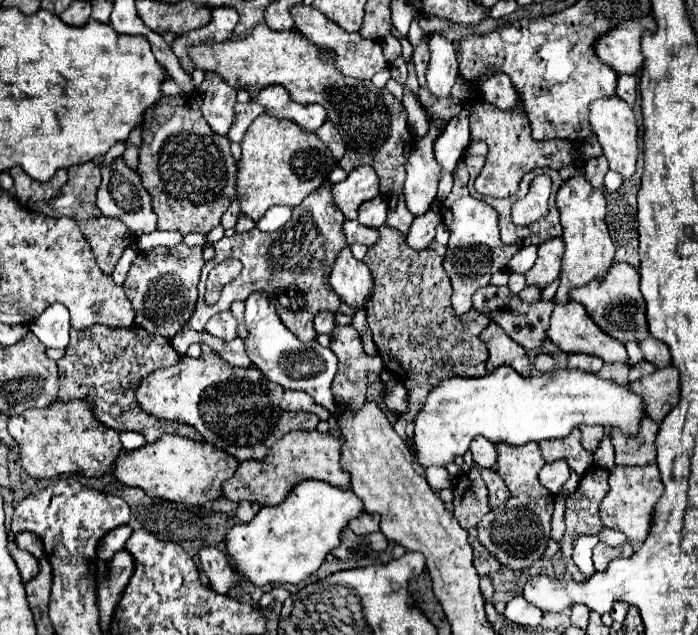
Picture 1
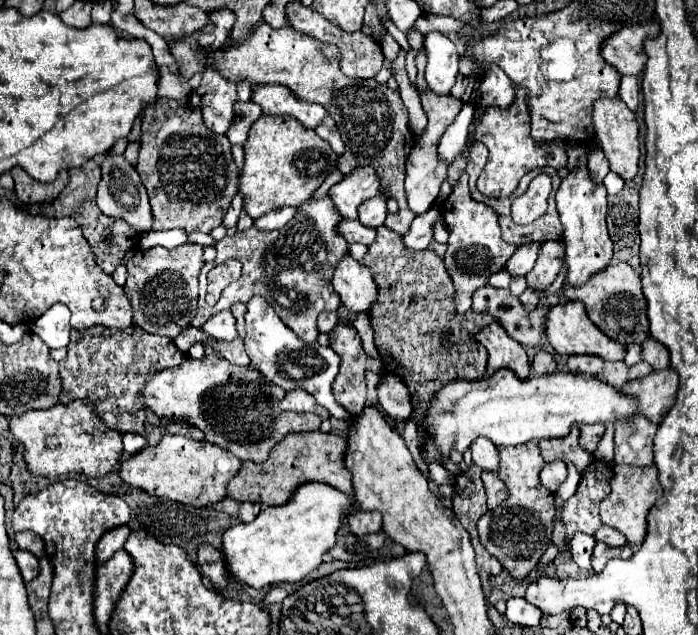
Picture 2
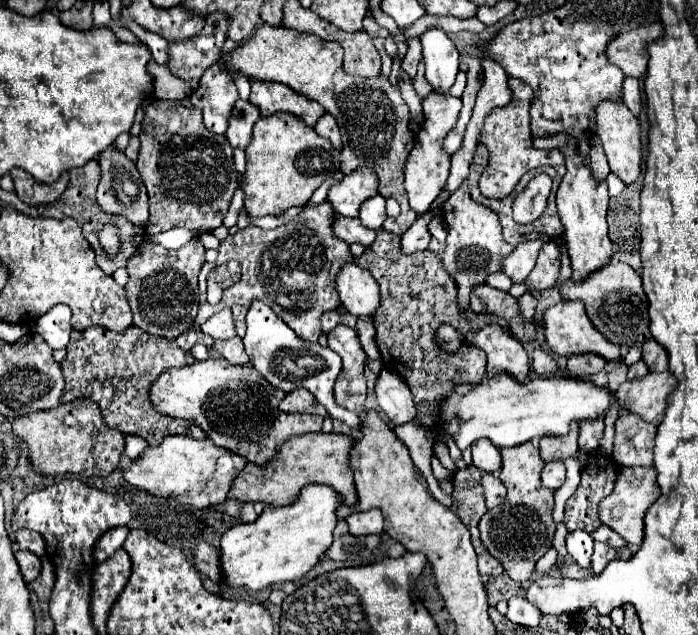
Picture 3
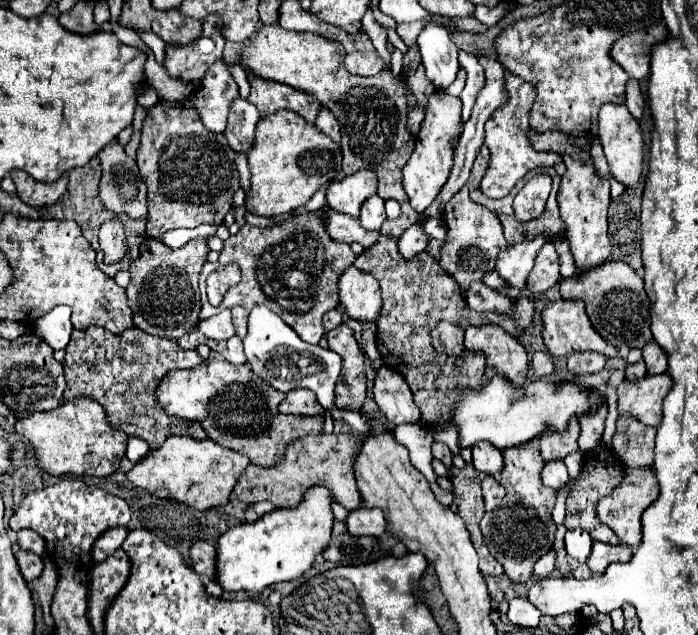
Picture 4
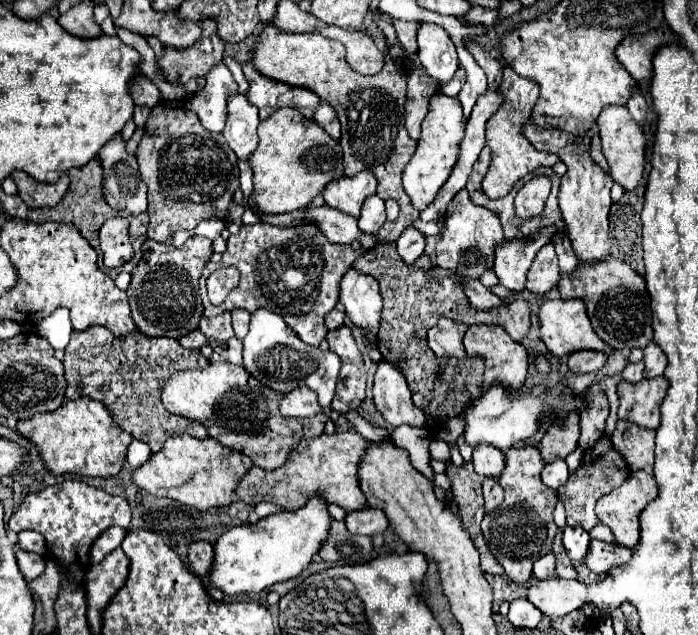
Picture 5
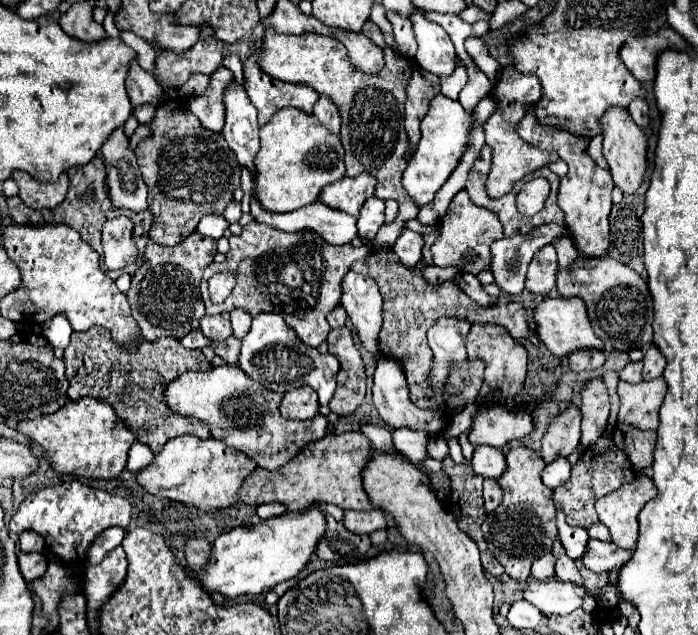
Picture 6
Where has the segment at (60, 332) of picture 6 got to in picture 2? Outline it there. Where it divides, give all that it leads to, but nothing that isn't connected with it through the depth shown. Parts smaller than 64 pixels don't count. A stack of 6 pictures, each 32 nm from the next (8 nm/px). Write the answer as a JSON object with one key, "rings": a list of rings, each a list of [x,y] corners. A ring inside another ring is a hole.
{"rings":[[[54,304],[32,326],[32,332],[36,332],[48,348],[66,348],[70,330],[70,310],[64,304]]]}

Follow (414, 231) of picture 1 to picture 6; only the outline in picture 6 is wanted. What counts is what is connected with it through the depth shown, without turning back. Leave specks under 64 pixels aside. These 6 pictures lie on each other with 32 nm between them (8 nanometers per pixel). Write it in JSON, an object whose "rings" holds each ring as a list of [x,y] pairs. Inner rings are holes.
{"rings":[[[404,230],[396,244],[392,246],[392,250],[396,252],[396,256],[400,258],[400,262],[406,266],[406,268],[414,268],[420,258],[422,258],[422,246],[424,246],[424,240],[418,232],[412,232],[412,230]]]}

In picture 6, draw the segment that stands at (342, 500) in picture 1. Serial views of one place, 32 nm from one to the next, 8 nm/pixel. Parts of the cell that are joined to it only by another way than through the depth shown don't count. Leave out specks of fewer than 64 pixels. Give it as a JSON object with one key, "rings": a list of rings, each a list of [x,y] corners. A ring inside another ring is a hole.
{"rings":[[[312,506],[298,514],[284,514],[278,518],[262,520],[254,526],[232,528],[216,538],[208,564],[204,568],[186,568],[186,576],[196,580],[208,594],[220,592],[226,598],[236,598],[244,594],[260,594],[278,582],[298,576],[306,566],[312,552],[316,550],[318,538],[322,538],[326,528],[324,514],[318,506]]]}

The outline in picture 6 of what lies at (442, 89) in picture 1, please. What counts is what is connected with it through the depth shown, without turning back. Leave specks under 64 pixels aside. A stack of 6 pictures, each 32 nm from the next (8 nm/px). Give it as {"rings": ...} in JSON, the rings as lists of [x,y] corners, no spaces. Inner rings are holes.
{"rings":[[[414,8],[410,22],[418,42],[416,62],[436,76],[450,76],[452,66],[456,66],[456,52],[446,30],[440,24],[426,20],[422,8]]]}

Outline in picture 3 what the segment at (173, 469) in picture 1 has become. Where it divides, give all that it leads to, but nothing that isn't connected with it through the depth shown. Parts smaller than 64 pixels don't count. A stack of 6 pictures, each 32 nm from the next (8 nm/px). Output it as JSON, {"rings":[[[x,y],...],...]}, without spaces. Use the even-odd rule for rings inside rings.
{"rings":[[[166,436],[156,448],[148,448],[132,466],[124,470],[124,478],[152,496],[174,498],[194,508],[208,508],[226,502],[234,478],[248,464],[246,458],[216,446],[212,440],[194,440],[192,436]]]}

